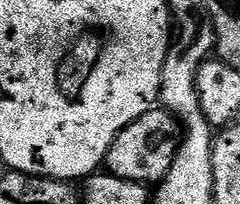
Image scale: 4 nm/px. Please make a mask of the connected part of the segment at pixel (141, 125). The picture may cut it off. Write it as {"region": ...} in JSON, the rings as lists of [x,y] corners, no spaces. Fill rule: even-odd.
{"region":[[[164,109],[148,111],[117,134],[107,156],[108,174],[128,182],[160,184],[175,161],[177,145],[183,132],[176,119]]]}

